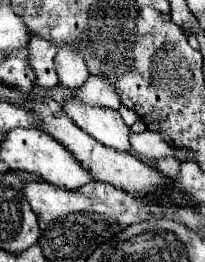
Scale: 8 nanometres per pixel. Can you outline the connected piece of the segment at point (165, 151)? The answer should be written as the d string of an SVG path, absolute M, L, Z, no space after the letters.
M131 131L129 143L137 155L145 155L153 161L173 155L173 149L167 143L163 143L163 139L155 131L143 131L143 133Z

